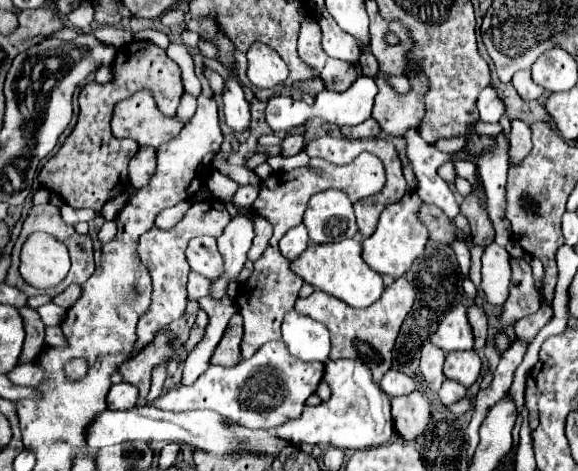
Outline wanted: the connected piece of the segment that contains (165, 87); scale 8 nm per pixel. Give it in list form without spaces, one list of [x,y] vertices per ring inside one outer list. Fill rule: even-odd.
[[[131,41],[129,45],[121,47],[115,55],[111,71],[113,79],[109,83],[99,85],[93,81],[81,89],[79,93],[81,111],[75,129],[59,147],[59,151],[53,155],[53,159],[49,159],[39,171],[39,183],[45,189],[57,193],[59,197],[65,197],[65,203],[75,209],[101,209],[107,201],[125,193],[131,185],[127,165],[129,159],[137,153],[137,143],[113,137],[109,129],[111,107],[119,99],[133,95],[137,89],[149,87],[157,95],[159,111],[163,115],[173,117],[183,95],[179,65],[167,57],[165,49],[161,49],[151,41]]]

